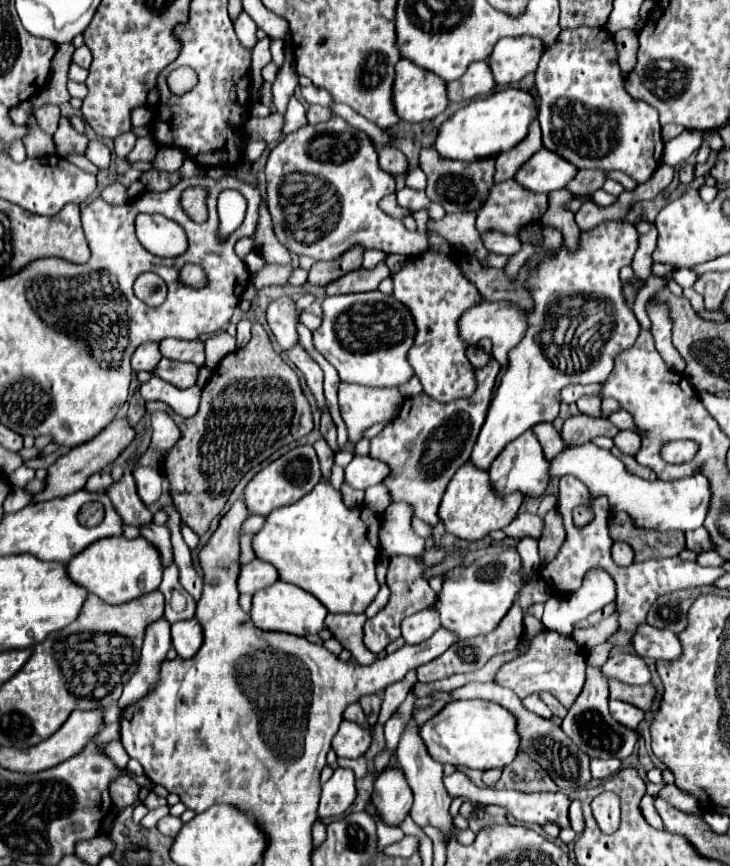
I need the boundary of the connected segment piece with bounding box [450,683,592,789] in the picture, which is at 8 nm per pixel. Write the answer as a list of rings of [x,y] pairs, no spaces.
[[[468,683],[460,689],[450,691],[450,695],[454,699],[486,699],[492,703],[502,705],[504,709],[508,709],[514,717],[516,717],[516,733],[520,737],[520,749],[534,759],[548,775],[550,779],[560,787],[560,789],[576,789],[576,787],[586,787],[592,781],[590,775],[590,759],[584,751],[580,751],[578,745],[572,745],[572,741],[564,735],[564,731],[560,729],[560,725],[556,725],[552,719],[544,719],[538,717],[536,713],[528,711],[522,705],[522,699],[516,697],[516,693],[512,693],[510,689],[504,689],[496,683]]]

